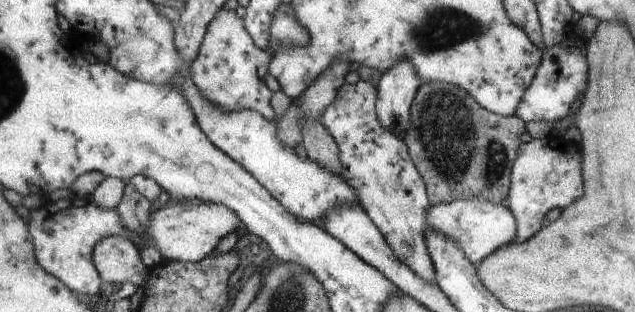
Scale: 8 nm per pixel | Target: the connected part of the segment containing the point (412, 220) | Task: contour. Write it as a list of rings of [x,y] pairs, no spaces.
[[[361,80],[347,84],[340,99],[322,117],[340,145],[343,176],[355,188],[366,212],[376,221],[396,254],[427,281],[436,282],[437,270],[426,238],[432,198],[405,139],[387,129],[378,114],[379,87]]]

